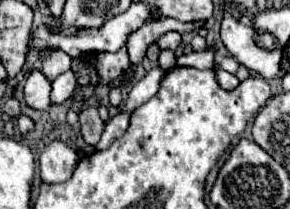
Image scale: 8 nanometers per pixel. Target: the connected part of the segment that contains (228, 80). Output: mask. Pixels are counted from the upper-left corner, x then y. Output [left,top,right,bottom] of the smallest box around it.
[217,69,237,91]

